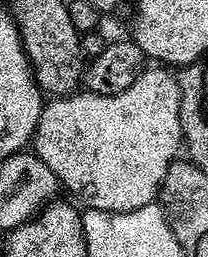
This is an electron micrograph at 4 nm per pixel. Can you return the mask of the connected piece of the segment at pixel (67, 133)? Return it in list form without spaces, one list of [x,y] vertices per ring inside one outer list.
[[[152,67],[143,70],[140,78],[132,83],[124,93],[104,95],[96,94],[91,91],[77,91],[72,95],[57,96],[49,100],[42,108],[40,121],[34,131],[32,140],[32,151],[36,154],[54,173],[57,175],[59,184],[78,197],[89,210],[108,211],[108,212],[132,212],[133,209],[143,208],[144,205],[153,202],[161,192],[162,181],[167,175],[171,164],[177,158],[177,151],[182,147],[184,136],[182,134],[182,121],[180,119],[180,105],[182,98],[179,93],[177,78],[173,72],[164,67]]]

